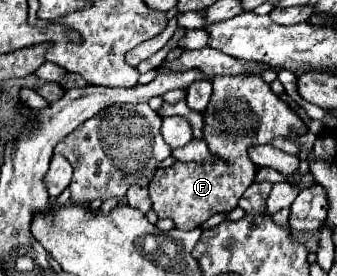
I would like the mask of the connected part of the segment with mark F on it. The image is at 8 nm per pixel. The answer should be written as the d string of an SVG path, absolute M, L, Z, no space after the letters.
M218 75L212 81L214 93L208 109L204 111L204 141L210 151L218 155L216 163L176 163L160 169L150 183L152 209L160 219L172 219L178 229L190 231L208 221L214 213L228 213L236 207L242 193L254 181L254 163L248 159L246 149L253 145L272 143L277 137L302 137L308 127L284 103L268 83L256 75Z

